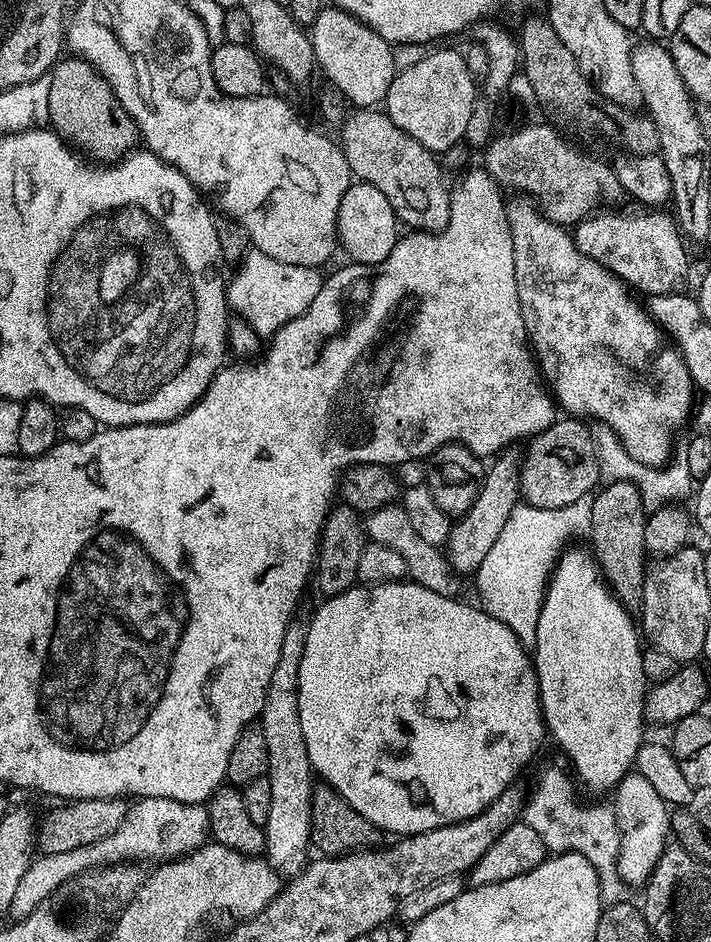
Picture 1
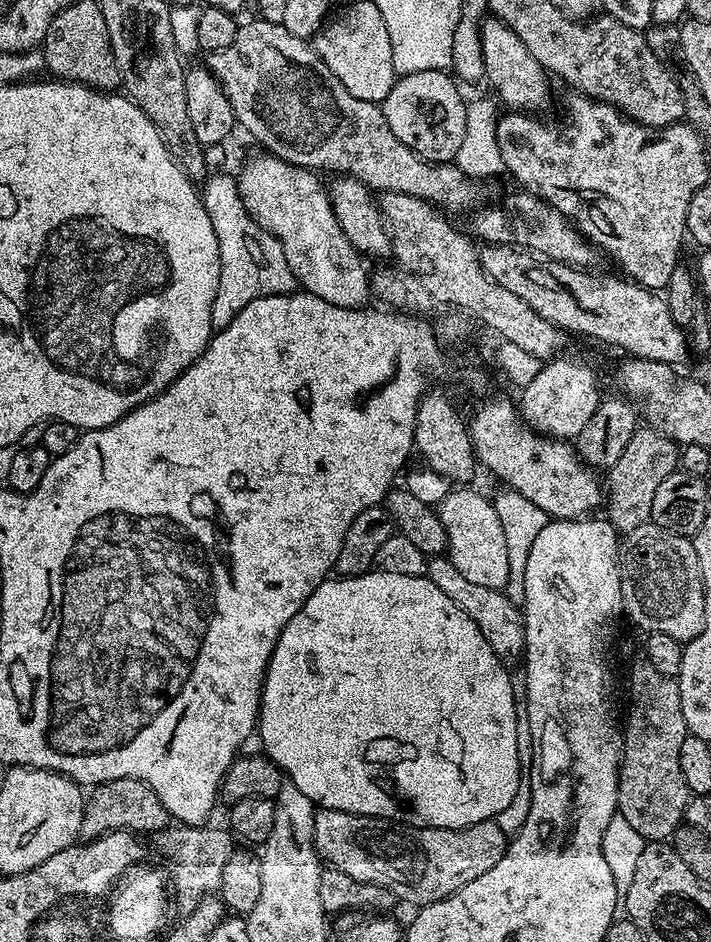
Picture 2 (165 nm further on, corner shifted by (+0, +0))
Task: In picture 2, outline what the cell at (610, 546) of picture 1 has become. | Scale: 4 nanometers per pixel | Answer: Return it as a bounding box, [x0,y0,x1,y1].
[606,427,678,534]

